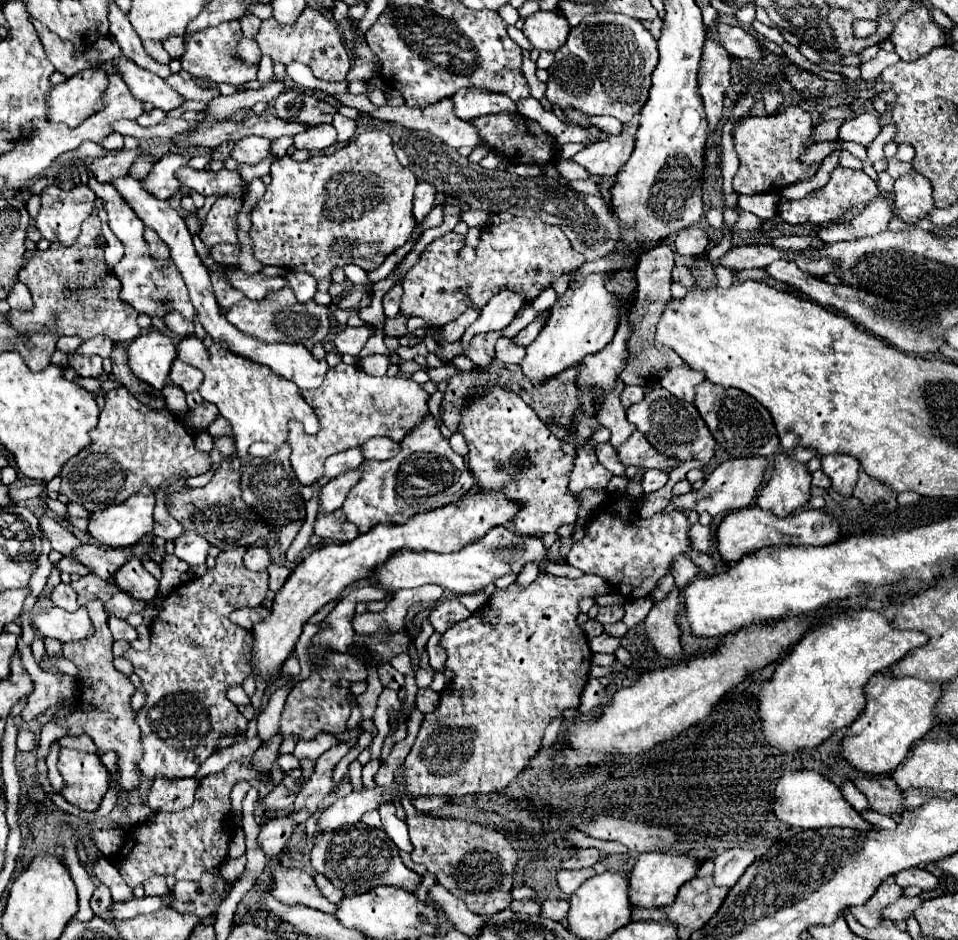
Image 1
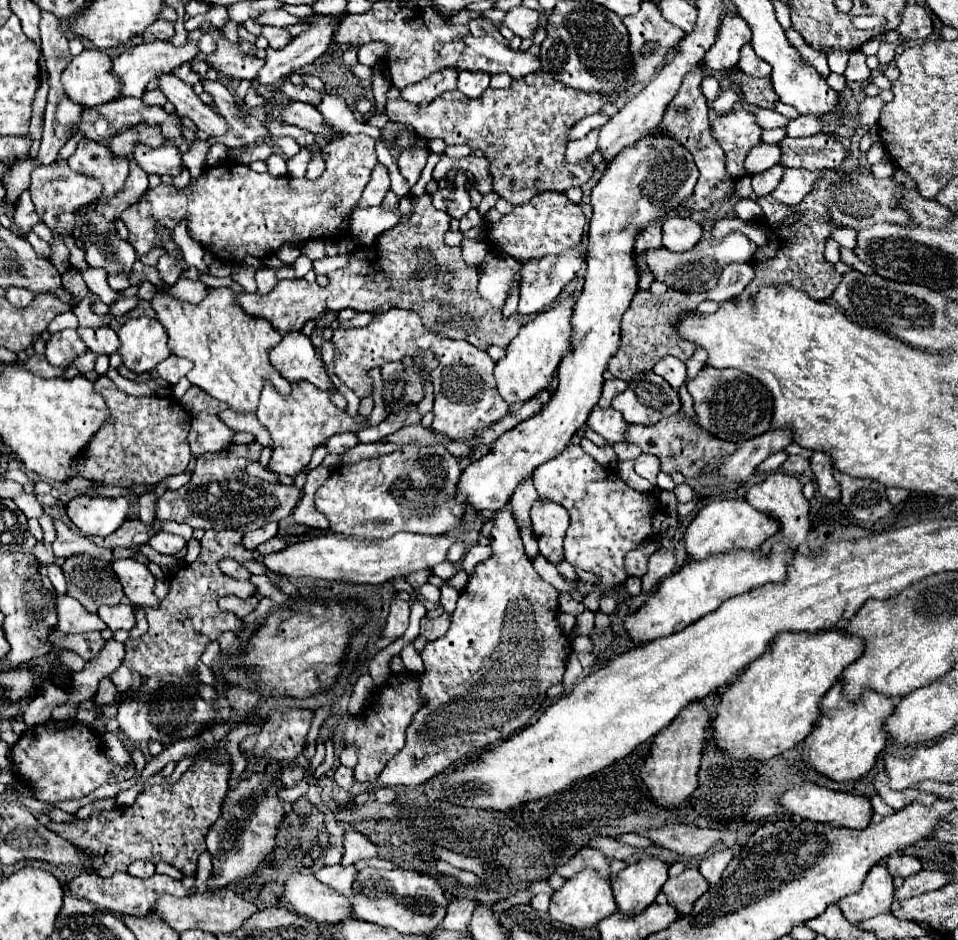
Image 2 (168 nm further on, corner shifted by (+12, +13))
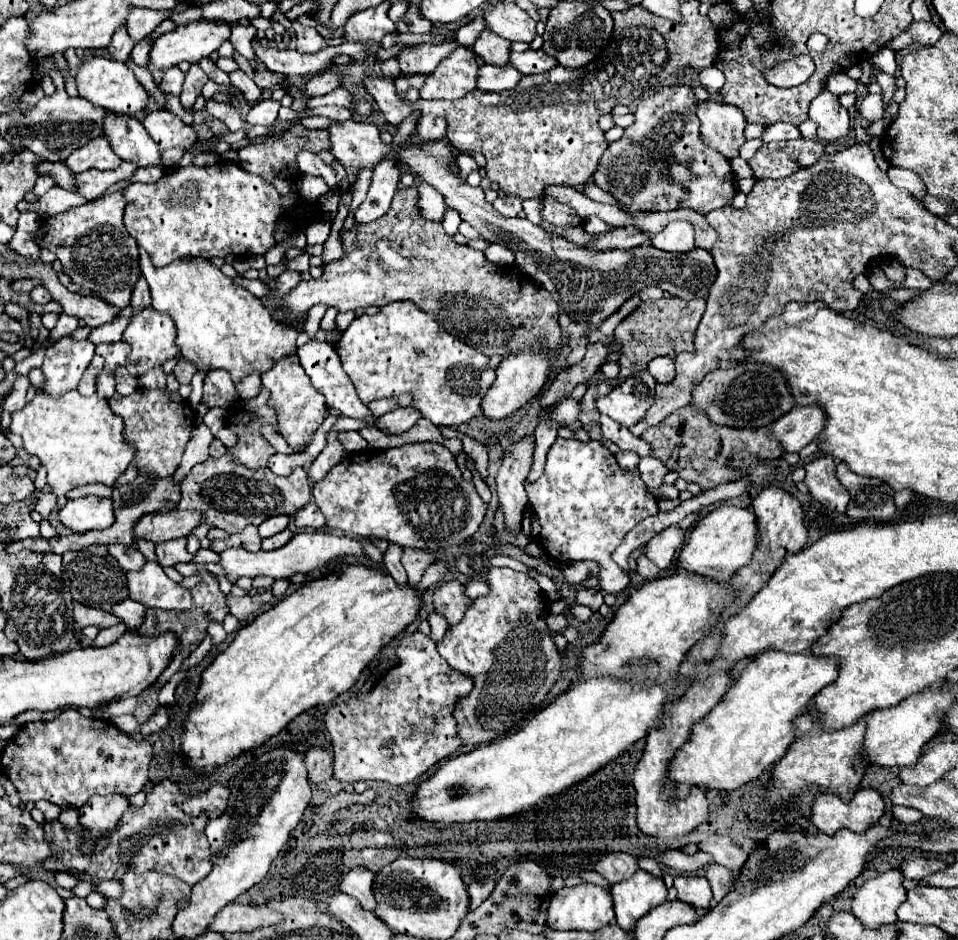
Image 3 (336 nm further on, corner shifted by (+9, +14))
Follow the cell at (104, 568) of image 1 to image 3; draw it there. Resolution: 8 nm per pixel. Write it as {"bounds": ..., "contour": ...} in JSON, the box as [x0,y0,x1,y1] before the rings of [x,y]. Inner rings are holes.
{"bounds":[135,511,203,543],"contour":[[[171,511],[171,513],[151,513],[139,519],[135,525],[135,537],[149,539],[153,543],[187,537],[195,527],[203,523],[203,515],[195,511]]]}

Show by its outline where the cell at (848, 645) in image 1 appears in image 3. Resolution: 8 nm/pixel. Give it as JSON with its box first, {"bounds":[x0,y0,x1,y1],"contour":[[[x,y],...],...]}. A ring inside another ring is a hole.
{"bounds":[669,649,837,799],"contour":[[[767,649],[759,653],[739,675],[735,685],[729,689],[729,693],[721,699],[719,705],[711,709],[703,721],[695,723],[695,729],[691,729],[691,741],[679,749],[679,753],[673,757],[669,779],[675,785],[677,799],[687,797],[687,793],[693,787],[699,789],[721,789],[721,791],[733,791],[741,785],[757,779],[765,769],[769,769],[783,753],[787,753],[787,747],[795,741],[795,729],[793,719],[811,703],[811,699],[829,683],[837,679],[837,667],[835,657],[815,657],[811,653],[783,653],[775,649]]]}

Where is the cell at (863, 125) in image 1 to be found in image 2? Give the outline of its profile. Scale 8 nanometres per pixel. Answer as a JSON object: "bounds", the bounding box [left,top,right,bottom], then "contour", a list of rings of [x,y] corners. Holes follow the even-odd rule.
{"bounds":[786,116,826,138],"contour":[[[798,116],[796,120],[790,120],[786,128],[788,128],[788,136],[798,138],[798,136],[812,136],[824,132],[826,124],[820,116]]]}

